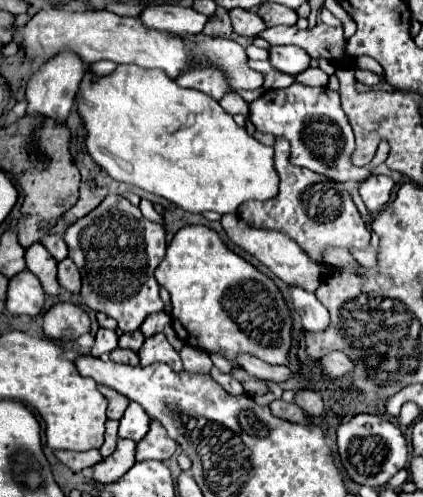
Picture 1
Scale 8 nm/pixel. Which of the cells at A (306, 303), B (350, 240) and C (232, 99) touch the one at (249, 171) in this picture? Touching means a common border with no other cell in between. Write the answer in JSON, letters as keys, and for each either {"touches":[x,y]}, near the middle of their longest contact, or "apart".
{"A":"apart","B":{"touches":[278,184]},"C":{"touches":[224,109]}}

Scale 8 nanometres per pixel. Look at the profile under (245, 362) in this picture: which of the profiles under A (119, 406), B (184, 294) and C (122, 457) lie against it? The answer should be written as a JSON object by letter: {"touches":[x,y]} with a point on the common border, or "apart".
{"A":"apart","B":{"touches":[259,358]},"C":"apart"}

